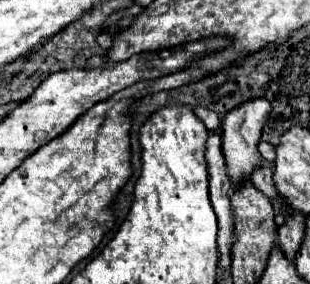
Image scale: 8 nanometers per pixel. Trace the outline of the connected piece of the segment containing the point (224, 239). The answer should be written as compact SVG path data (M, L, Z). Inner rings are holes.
M209 130L205 142L205 162L209 172L209 194L219 220L219 252L223 256L223 268L229 268L231 258L231 204L227 204L227 192L231 192L231 180L227 174L227 164L221 152L221 134Z

